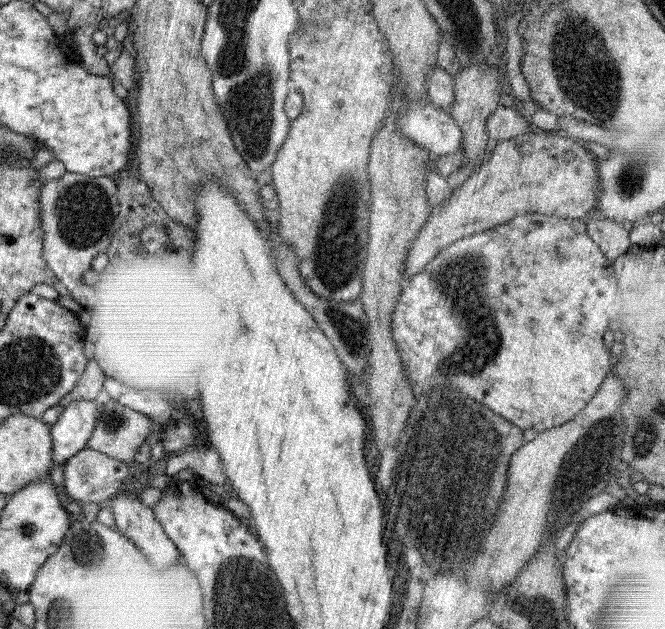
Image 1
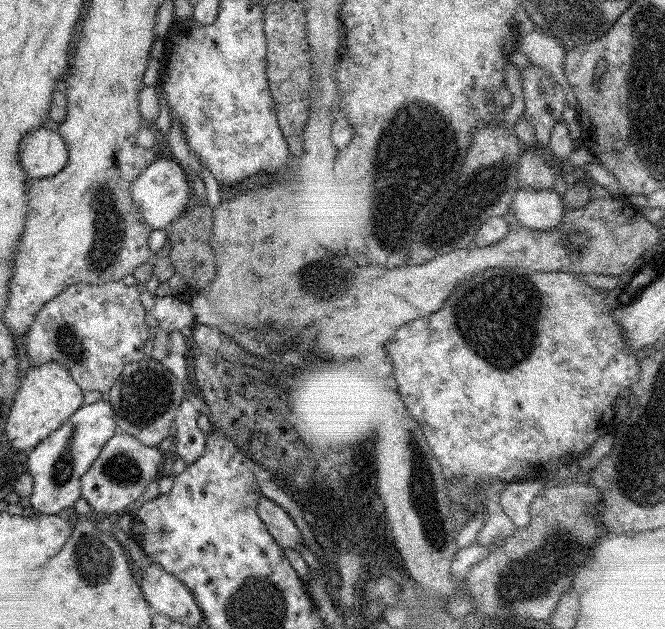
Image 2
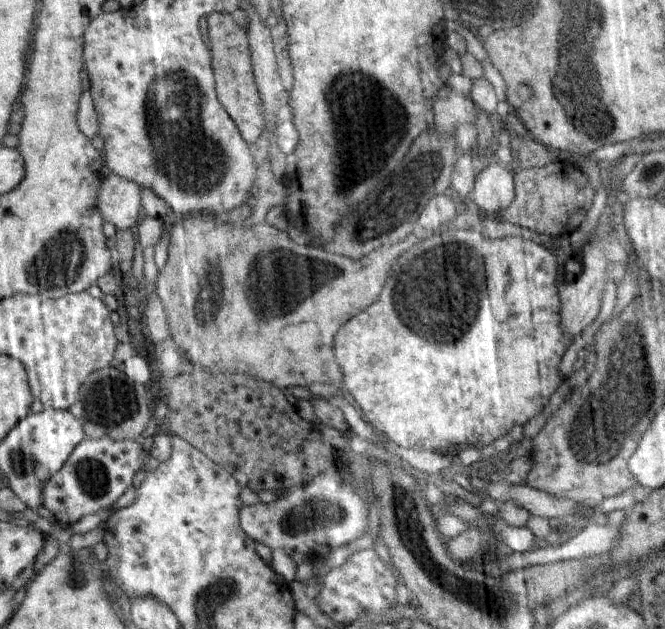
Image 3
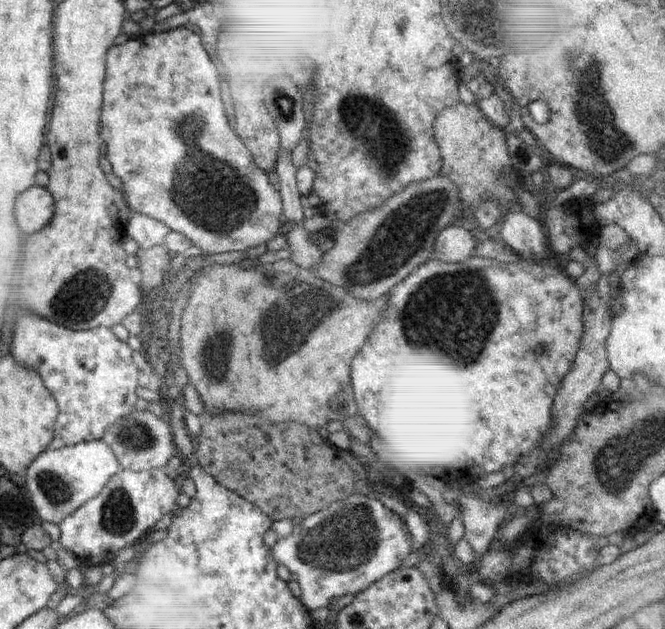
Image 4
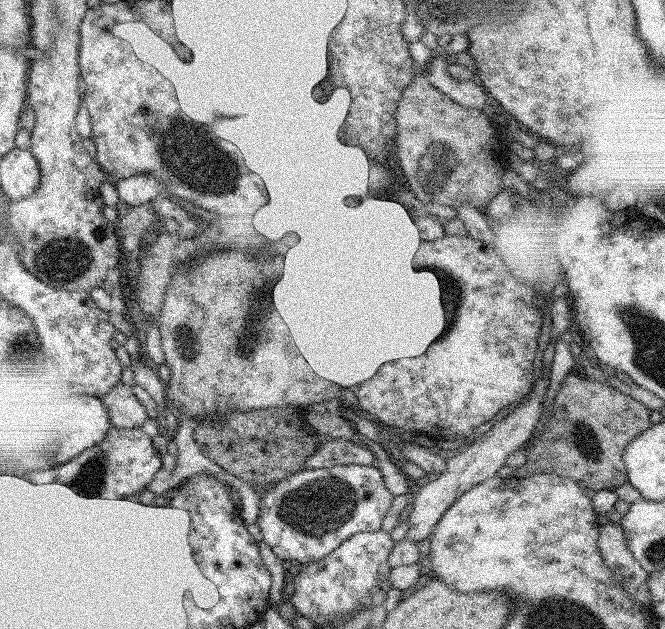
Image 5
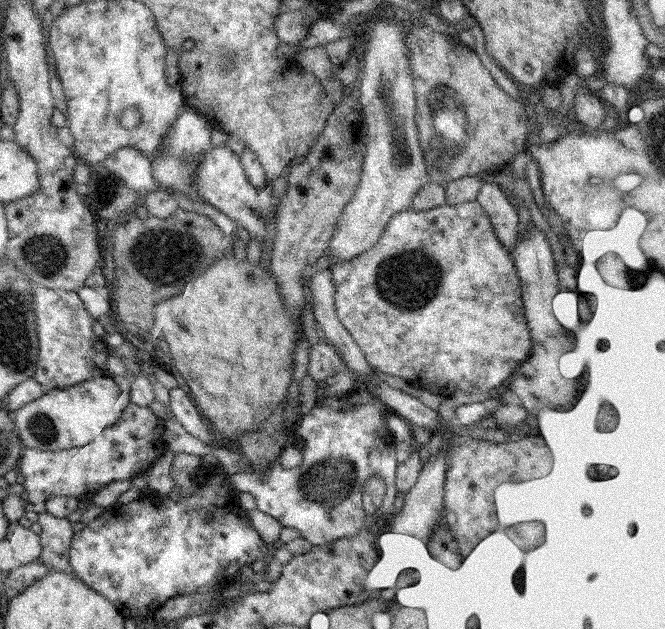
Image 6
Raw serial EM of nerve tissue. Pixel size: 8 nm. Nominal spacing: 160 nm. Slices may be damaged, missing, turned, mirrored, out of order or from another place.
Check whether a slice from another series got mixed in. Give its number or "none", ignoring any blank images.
none

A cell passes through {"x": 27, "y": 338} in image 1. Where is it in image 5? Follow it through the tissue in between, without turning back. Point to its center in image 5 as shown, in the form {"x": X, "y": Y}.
{"x": 74, "y": 330}

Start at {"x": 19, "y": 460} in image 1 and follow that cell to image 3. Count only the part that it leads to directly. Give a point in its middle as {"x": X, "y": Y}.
{"x": 0, "y": 394}

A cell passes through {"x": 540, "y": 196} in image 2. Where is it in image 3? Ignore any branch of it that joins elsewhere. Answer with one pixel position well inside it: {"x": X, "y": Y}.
{"x": 493, "y": 190}

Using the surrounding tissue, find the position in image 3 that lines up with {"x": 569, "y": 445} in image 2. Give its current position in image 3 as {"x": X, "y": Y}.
{"x": 531, "y": 413}

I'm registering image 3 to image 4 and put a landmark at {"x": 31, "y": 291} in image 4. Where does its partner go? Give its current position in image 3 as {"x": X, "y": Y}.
{"x": 9, "y": 255}

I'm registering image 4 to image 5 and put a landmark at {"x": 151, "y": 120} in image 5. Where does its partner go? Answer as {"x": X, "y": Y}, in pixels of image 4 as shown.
{"x": 169, "y": 156}

